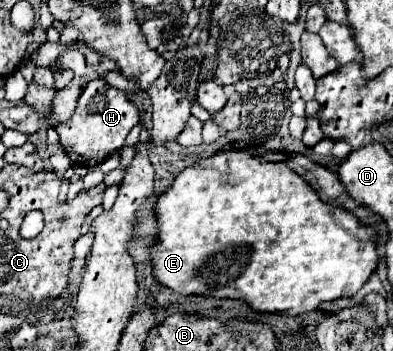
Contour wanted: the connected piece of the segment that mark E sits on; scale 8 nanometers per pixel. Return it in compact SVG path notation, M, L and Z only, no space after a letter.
M219 151L209 159L201 159L195 165L183 169L171 187L157 199L155 203L155 215L157 215L157 239L155 247L149 249L151 261L153 261L153 277L161 285L181 293L181 295L205 295L205 297L217 297L217 299L241 299L249 303L259 313L285 313L293 311L293 315L301 315L307 311L315 311L325 301L335 301L339 297L353 297L371 277L371 273L377 267L377 237L371 231L371 227L361 227L357 223L357 217L341 207L333 207L323 203L313 187L299 177L295 171L291 171L285 163L267 163L259 157L251 157L247 151Z

